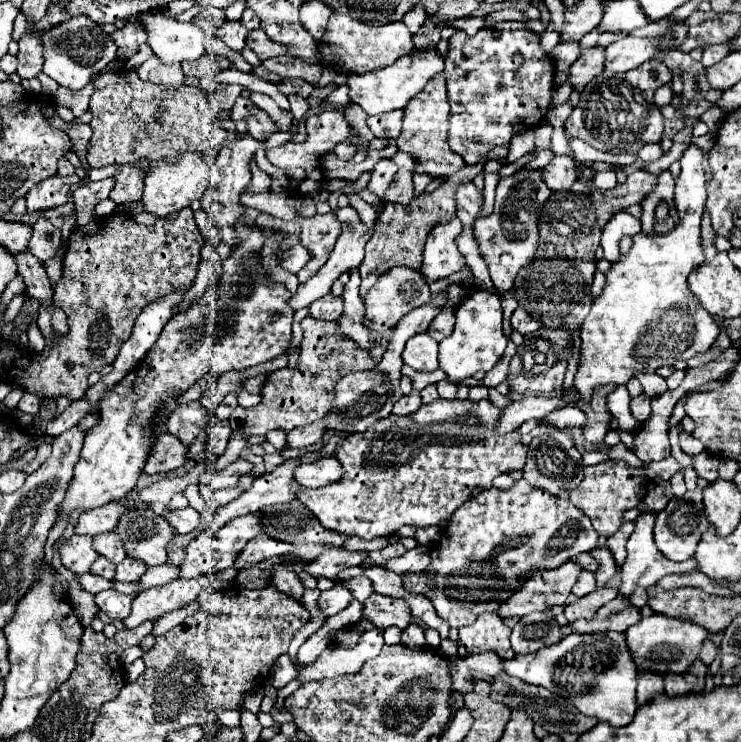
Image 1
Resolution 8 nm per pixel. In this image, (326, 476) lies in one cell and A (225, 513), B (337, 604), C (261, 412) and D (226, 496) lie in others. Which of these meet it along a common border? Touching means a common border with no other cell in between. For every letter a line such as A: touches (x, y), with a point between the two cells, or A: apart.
A: touches (299, 466)
B: apart
C: apart
D: apart

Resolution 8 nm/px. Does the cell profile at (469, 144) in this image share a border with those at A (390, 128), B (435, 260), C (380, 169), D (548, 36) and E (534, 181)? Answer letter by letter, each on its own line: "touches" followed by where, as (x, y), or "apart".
A: apart
B: apart
C: apart
D: touches (540, 45)
E: apart

